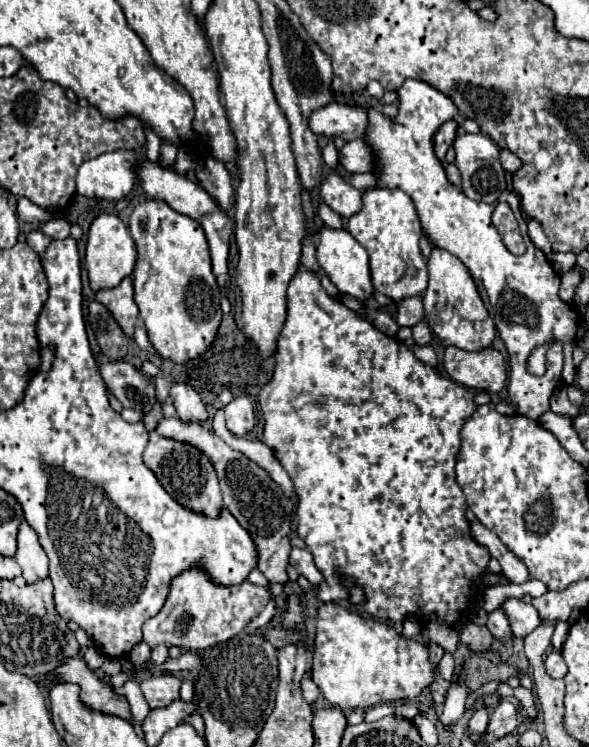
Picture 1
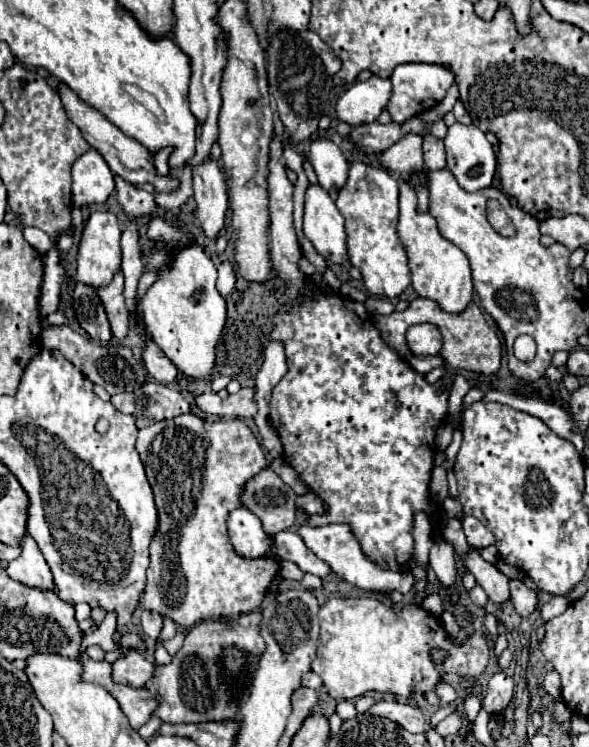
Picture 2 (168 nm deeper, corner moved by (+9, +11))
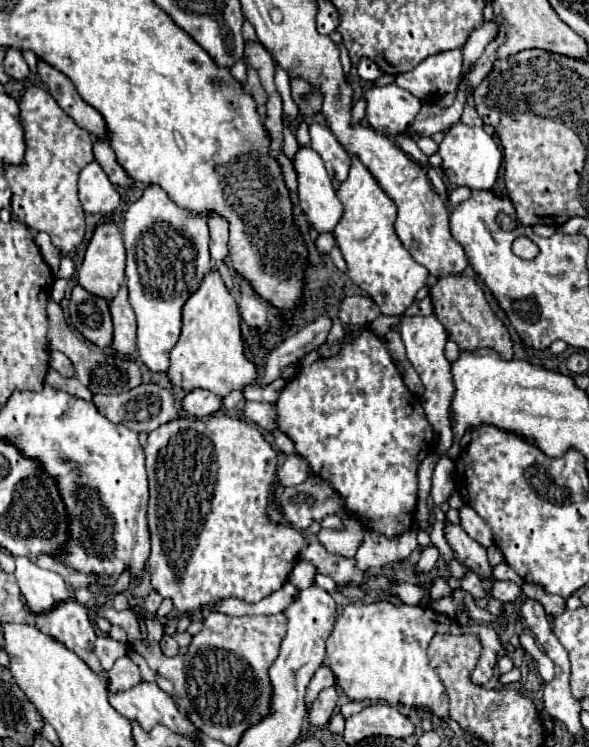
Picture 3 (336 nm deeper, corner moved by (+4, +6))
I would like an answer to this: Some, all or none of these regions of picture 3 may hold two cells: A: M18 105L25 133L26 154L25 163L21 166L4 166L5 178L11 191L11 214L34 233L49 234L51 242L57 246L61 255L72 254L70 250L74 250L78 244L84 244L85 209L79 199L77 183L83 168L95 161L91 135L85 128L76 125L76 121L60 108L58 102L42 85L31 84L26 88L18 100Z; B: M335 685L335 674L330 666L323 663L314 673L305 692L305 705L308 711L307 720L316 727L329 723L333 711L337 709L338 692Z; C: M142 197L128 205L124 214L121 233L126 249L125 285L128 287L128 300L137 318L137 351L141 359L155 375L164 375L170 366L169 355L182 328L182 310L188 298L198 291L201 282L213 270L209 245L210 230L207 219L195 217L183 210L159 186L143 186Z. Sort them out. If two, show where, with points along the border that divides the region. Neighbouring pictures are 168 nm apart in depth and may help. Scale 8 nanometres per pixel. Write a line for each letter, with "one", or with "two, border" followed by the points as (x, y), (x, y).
A: one
B: two, border (333, 686), (325, 687), (317, 694), (308, 712)
C: one

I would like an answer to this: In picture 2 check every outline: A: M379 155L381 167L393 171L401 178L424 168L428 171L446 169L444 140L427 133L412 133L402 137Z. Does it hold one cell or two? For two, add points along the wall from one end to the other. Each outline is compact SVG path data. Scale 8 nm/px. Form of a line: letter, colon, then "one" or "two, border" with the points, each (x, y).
A: two, border (427, 133), (422, 137), (424, 167)

